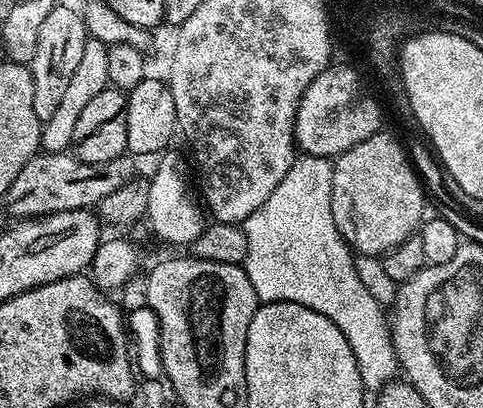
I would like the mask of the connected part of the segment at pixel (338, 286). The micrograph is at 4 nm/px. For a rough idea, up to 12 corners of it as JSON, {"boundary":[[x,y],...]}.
{"boundary":[[297,156],[242,222],[260,303],[326,315],[365,390],[397,380],[385,310],[332,210],[333,162]]}

